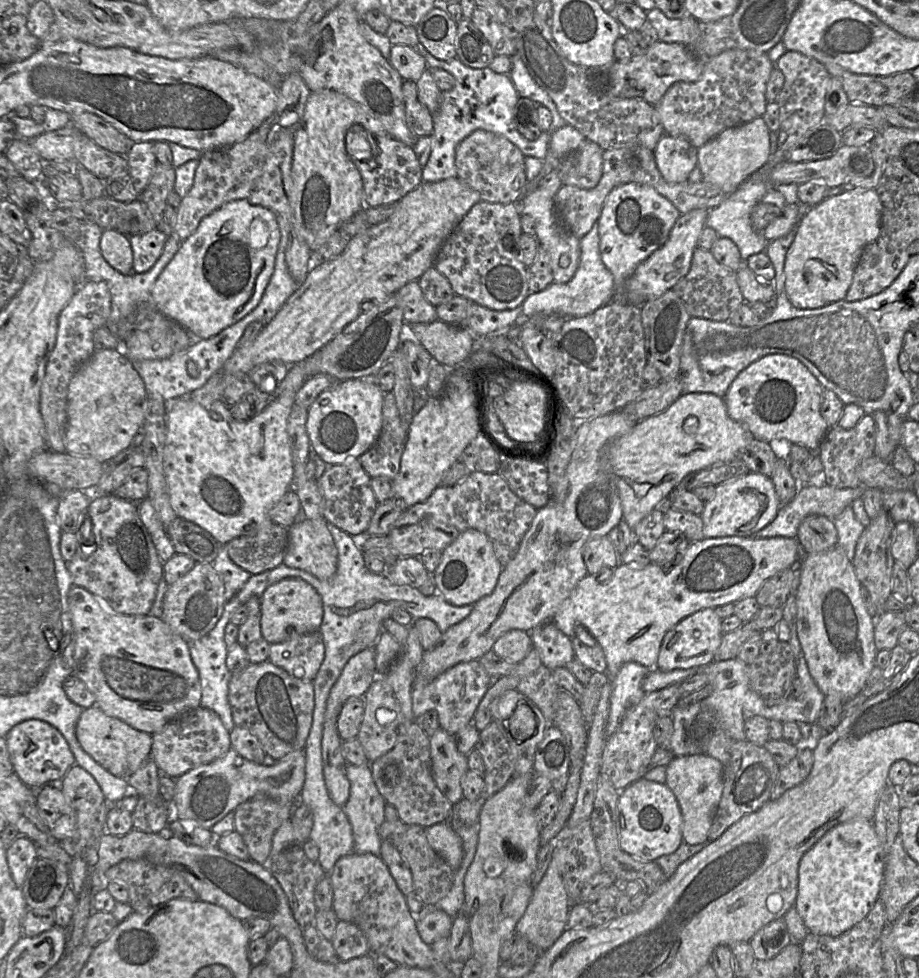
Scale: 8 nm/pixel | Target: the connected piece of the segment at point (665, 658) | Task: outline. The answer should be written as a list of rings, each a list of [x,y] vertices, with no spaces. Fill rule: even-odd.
[[[714,608],[702,609],[682,619],[664,635],[655,667],[661,671],[671,671],[703,667],[714,661],[724,634],[721,622]]]

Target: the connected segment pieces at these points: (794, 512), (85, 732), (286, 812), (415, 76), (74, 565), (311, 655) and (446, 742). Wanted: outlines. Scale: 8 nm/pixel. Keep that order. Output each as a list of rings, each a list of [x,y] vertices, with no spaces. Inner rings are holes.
[[[811,479],[811,485],[800,486],[795,497],[786,505],[781,506],[775,519],[753,537],[771,538],[785,537],[797,538],[800,523],[809,515],[821,515],[834,520],[843,510],[850,506],[857,498],[861,498],[865,488],[835,488],[823,483],[820,479]]]
[[[97,705],[83,710],[75,732],[83,750],[117,777],[127,779],[151,755],[152,734],[134,729],[124,721],[106,715]]]
[[[255,796],[234,810],[234,830],[238,832],[249,852],[249,860],[267,865],[272,847],[273,836],[281,824],[290,819],[295,804],[281,804],[267,796]]]
[[[392,45],[388,61],[404,80],[417,81],[428,67],[425,57],[408,45]]]
[[[117,493],[98,494],[91,500],[83,523],[74,533],[77,551],[67,562],[73,585],[102,597],[110,611],[147,615],[163,577],[164,562],[140,518],[138,502]]]
[[[291,630],[289,638],[270,644],[268,660],[290,675],[313,681],[325,657],[325,645],[319,631],[300,634]]]
[[[441,727],[430,737],[433,778],[446,798],[455,804],[463,798],[462,777],[469,770],[467,755],[457,749],[455,736]]]

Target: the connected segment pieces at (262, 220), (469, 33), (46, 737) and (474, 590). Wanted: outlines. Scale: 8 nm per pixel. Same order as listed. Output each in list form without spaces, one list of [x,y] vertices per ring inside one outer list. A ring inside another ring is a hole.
[[[247,199],[230,201],[205,216],[197,229],[181,242],[178,251],[155,281],[151,290],[151,301],[166,317],[178,322],[188,330],[193,338],[207,339],[215,336],[223,329],[241,320],[259,304],[274,271],[280,237],[277,214],[273,210],[261,205],[251,204]]]
[[[463,18],[457,25],[457,58],[471,68],[488,67],[496,55],[487,38],[471,19]]]
[[[30,719],[20,722],[8,732],[5,739],[13,772],[33,790],[48,784],[59,784],[75,764],[75,757],[64,736],[45,721]]]
[[[468,529],[442,550],[441,561],[433,576],[437,592],[447,602],[454,606],[474,605],[494,591],[502,568],[495,555],[493,544],[486,534],[476,529]]]

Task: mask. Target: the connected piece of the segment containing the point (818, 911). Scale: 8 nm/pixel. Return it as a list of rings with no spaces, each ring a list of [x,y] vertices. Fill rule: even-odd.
[[[854,819],[828,830],[802,856],[794,906],[808,931],[839,936],[863,920],[879,898],[886,858],[873,821]]]

